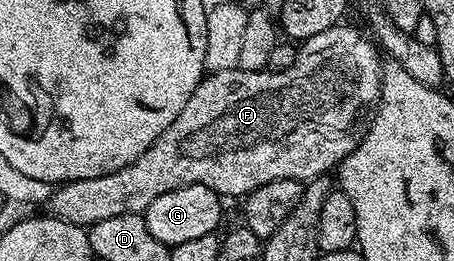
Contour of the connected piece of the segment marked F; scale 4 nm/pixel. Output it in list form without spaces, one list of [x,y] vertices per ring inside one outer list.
[[[336,25],[298,44],[297,61],[284,71],[264,69],[243,71],[237,65],[204,74],[193,89],[193,97],[185,101],[185,109],[177,113],[177,121],[129,165],[105,177],[78,179],[56,186],[45,204],[46,210],[61,221],[90,229],[97,221],[122,215],[143,215],[157,197],[185,185],[205,185],[220,197],[246,197],[253,189],[269,185],[269,181],[318,179],[327,170],[338,168],[357,142],[355,122],[362,107],[370,108],[378,100],[381,59],[375,56],[372,40],[351,27]]]

